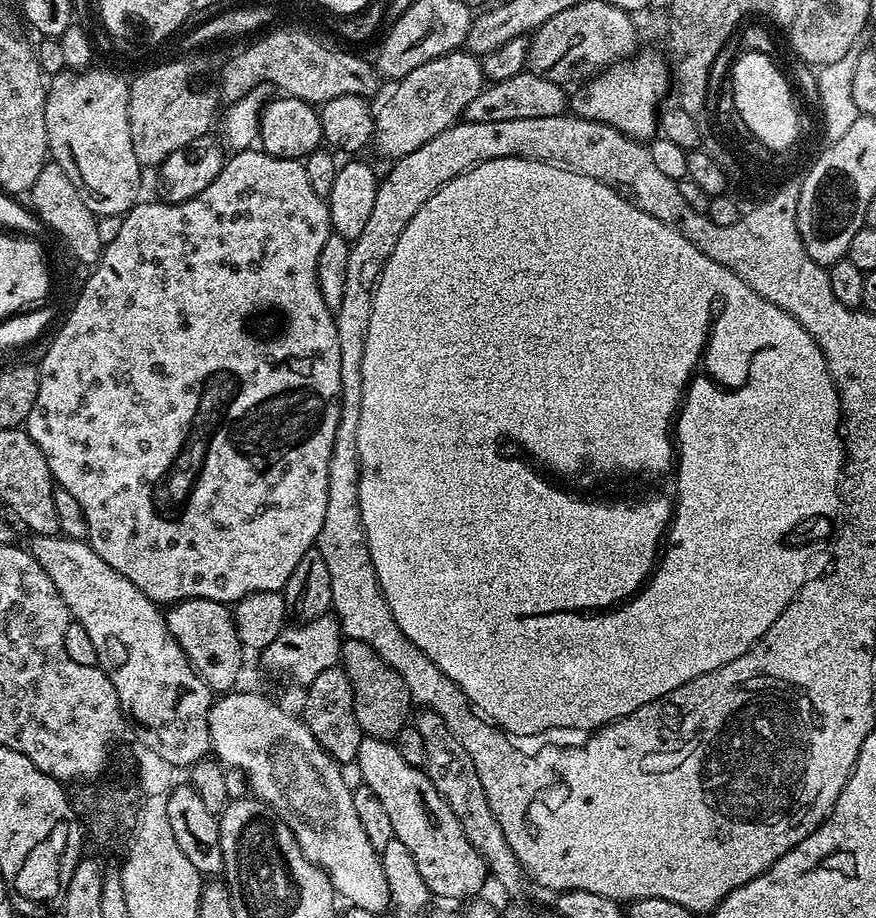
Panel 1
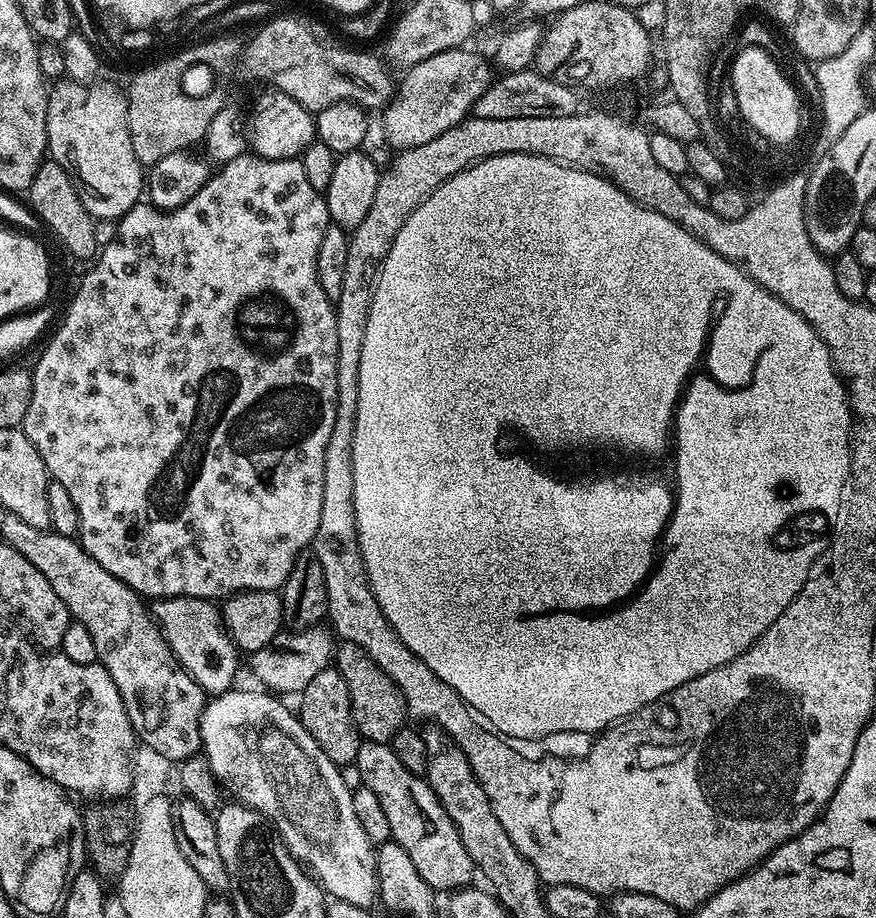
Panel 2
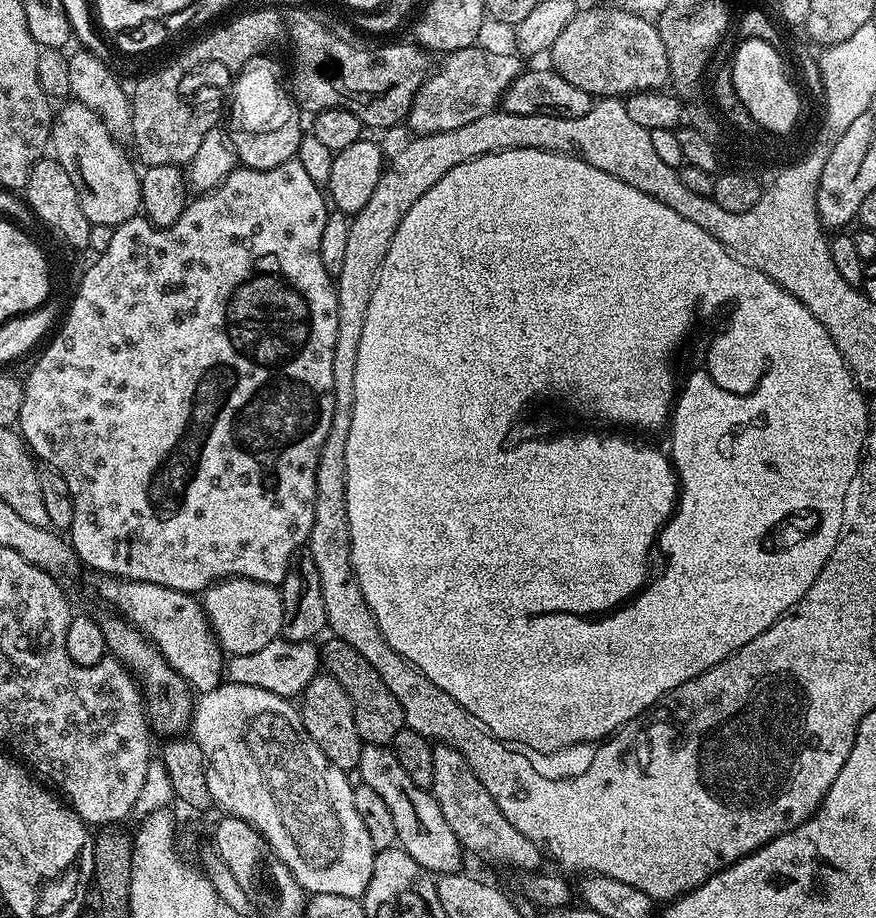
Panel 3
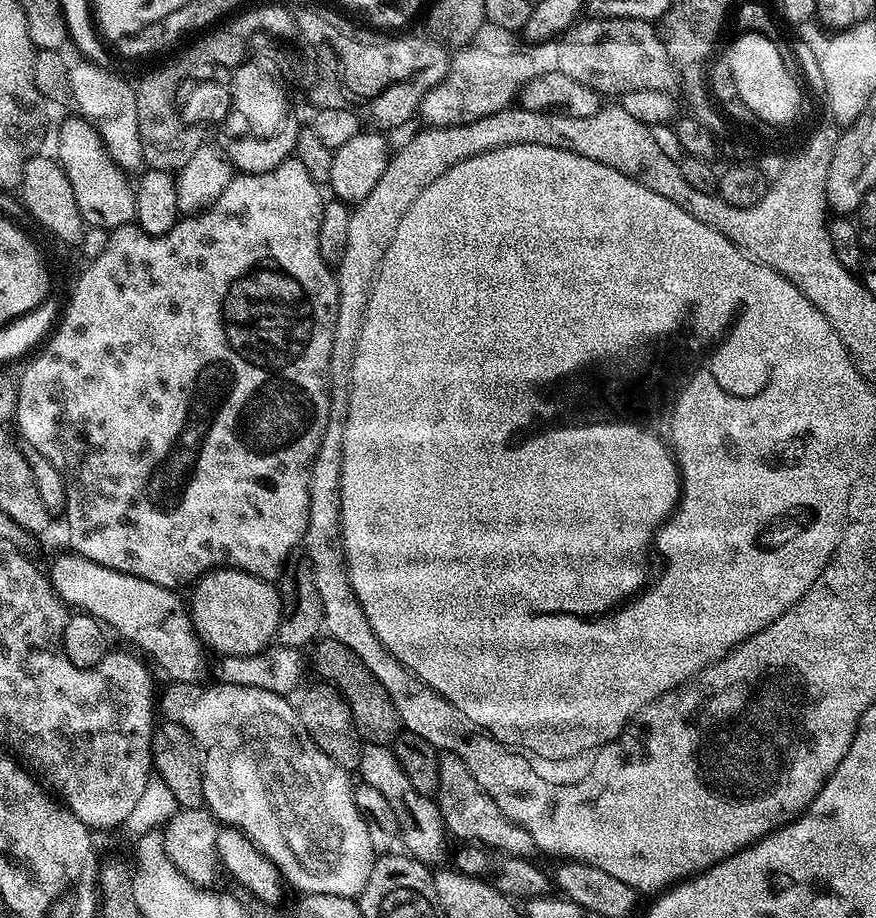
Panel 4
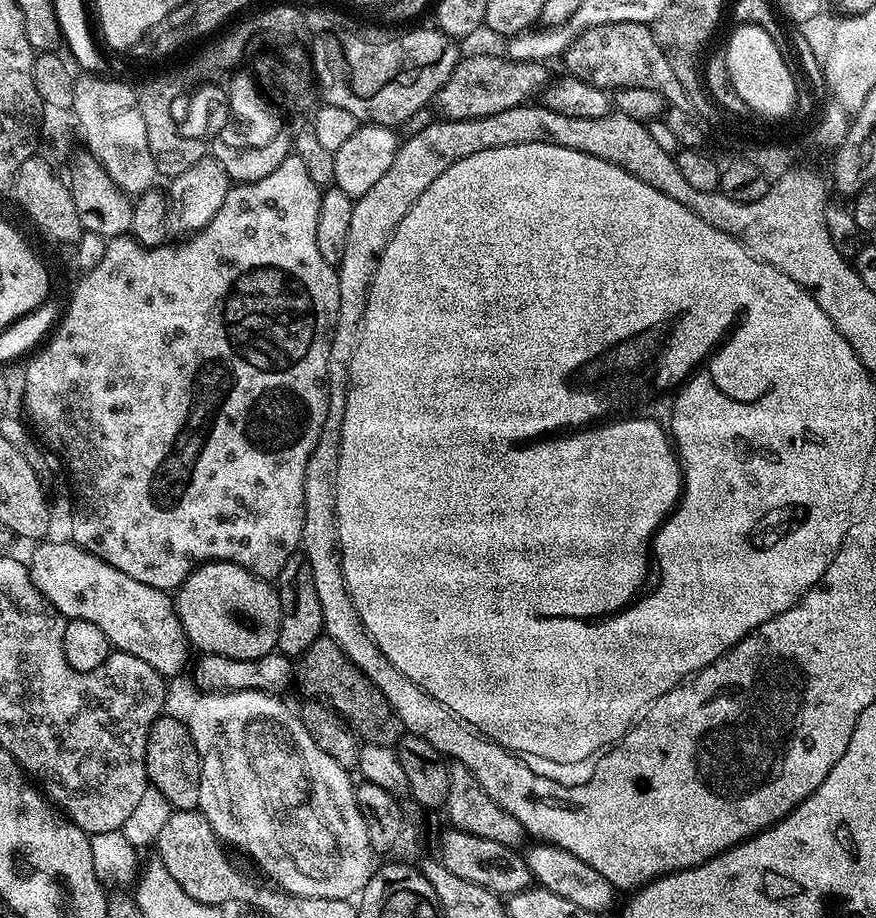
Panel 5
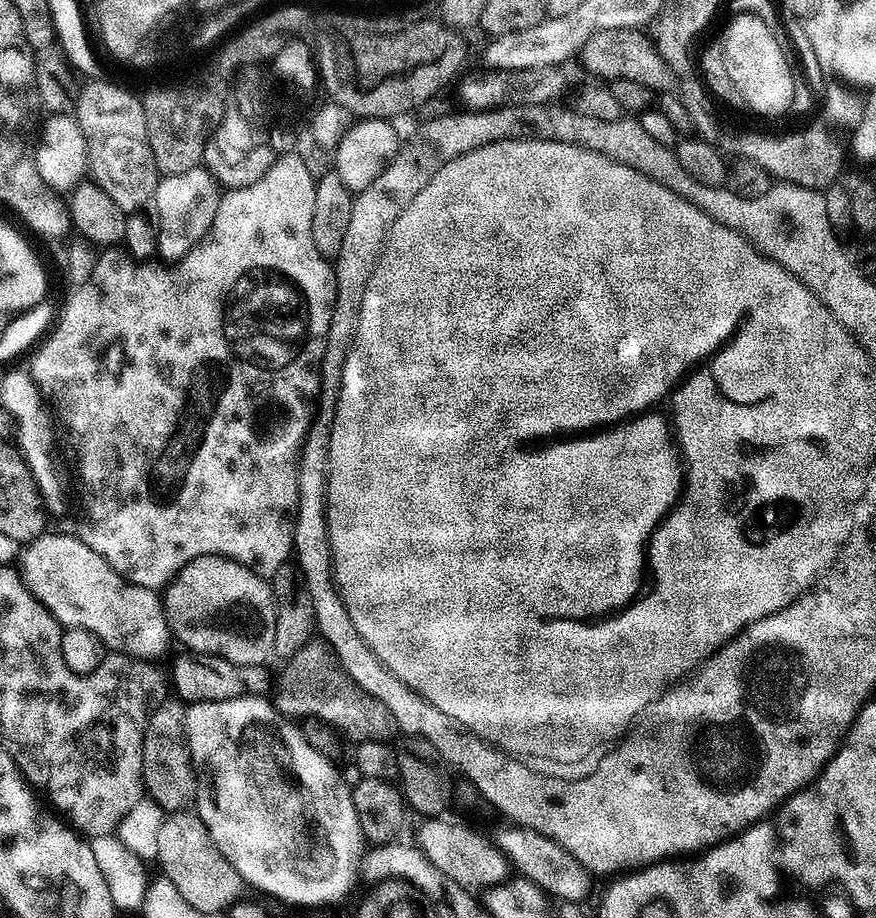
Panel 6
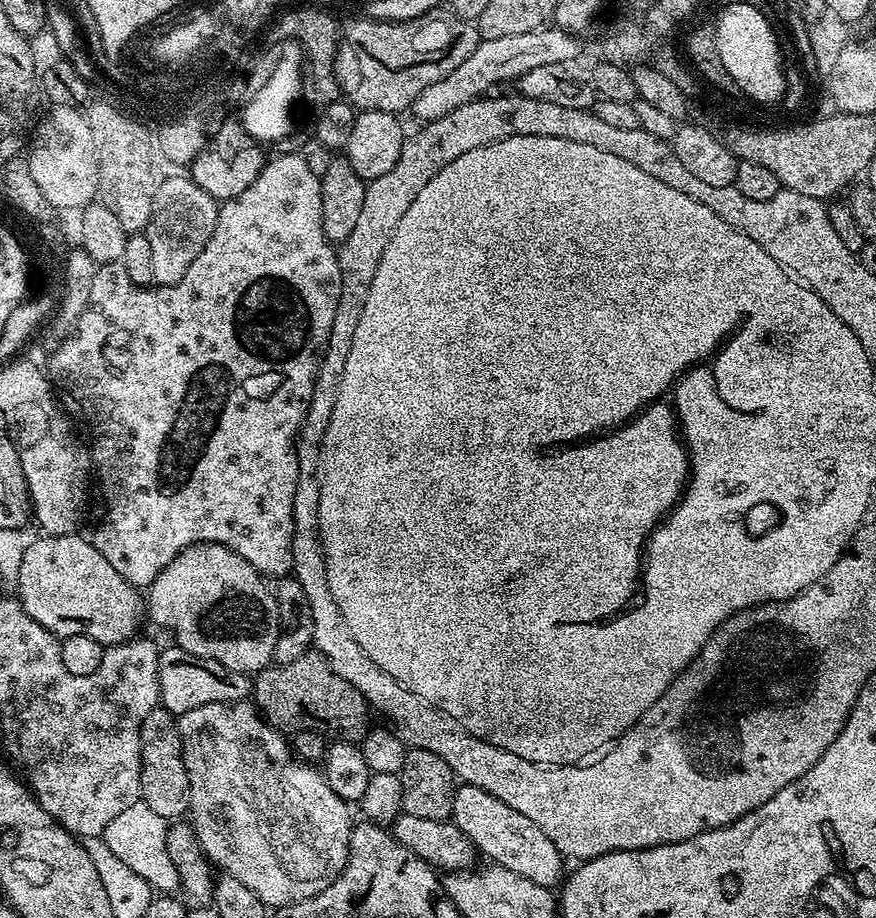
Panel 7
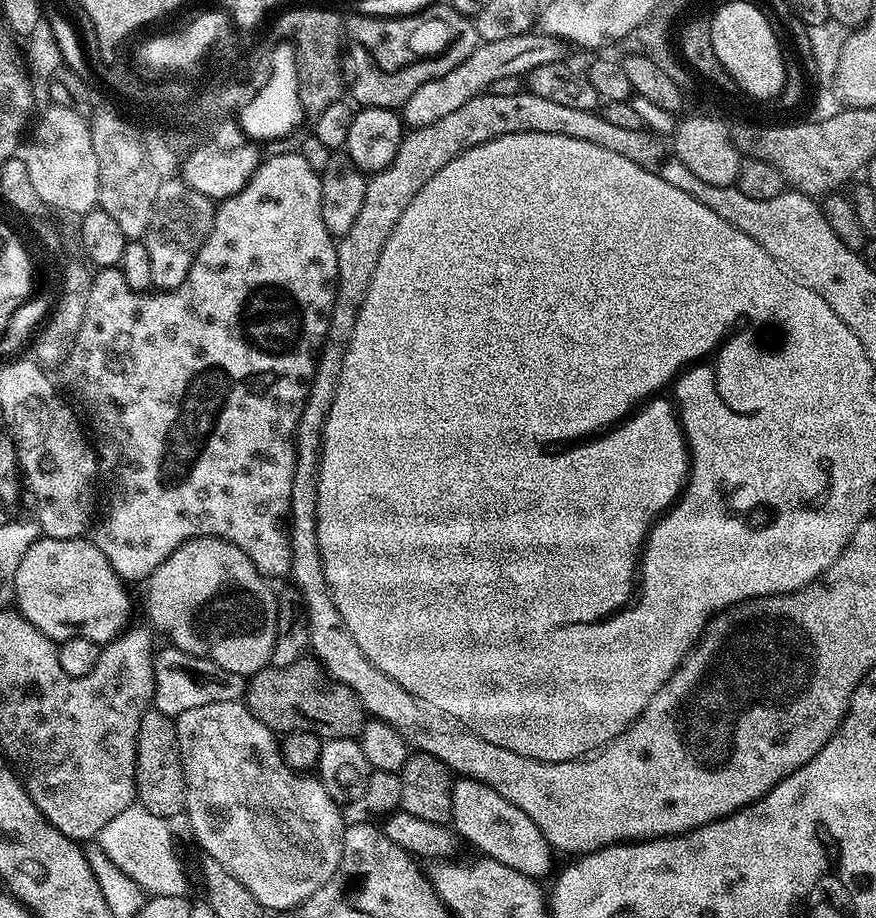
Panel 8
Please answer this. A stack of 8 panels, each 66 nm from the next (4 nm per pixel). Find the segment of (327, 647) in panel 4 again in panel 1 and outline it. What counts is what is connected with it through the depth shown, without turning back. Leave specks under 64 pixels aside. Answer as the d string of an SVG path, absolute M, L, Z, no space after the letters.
M345 639L340 645L340 664L350 678L354 694L354 715L364 736L395 741L398 730L409 723L414 701L406 682L366 642Z

